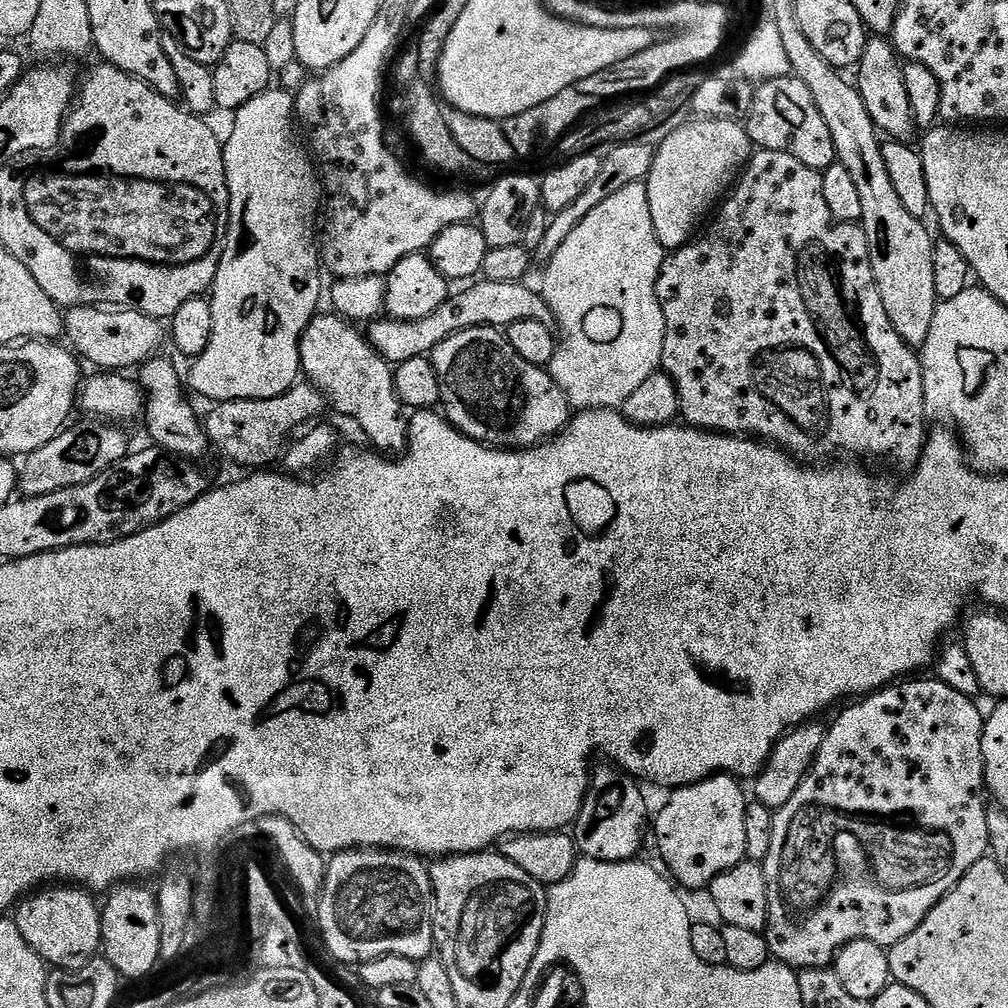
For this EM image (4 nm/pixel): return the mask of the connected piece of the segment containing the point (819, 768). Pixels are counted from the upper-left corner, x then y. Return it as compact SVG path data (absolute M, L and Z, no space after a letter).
M908 678L903 682L893 682L887 688L881 688L879 692L873 692L863 698L857 699L855 702L849 703L844 713L837 718L831 725L827 725L824 741L816 755L816 761L812 764L812 768L808 772L807 778L802 782L802 786L798 786L798 790L794 790L794 798L790 798L790 802L786 802L786 806L775 809L772 825L774 826L774 834L770 838L770 854L766 854L763 860L764 873L766 874L766 886L768 887L768 926L764 929L764 937L768 940L768 951L781 964L789 964L791 968L797 970L805 968L826 968L835 961L837 954L841 948L846 947L850 942L858 942L859 940L869 940L884 949L890 949L898 942L902 942L902 938L906 938L906 934L910 934L922 923L926 918L926 914L930 914L930 910L934 910L934 906L941 900L944 895L952 889L955 884L966 874L966 870L970 870L970 866L974 866L974 862L985 859L989 855L988 835L986 834L986 814L989 805L984 804L984 796L986 800L986 785L984 783L984 751L982 750L982 738L984 737L985 713L980 713L980 708L976 705L977 701L971 696L958 693L953 686L947 685L946 682L931 678L931 680L916 680L920 678Z

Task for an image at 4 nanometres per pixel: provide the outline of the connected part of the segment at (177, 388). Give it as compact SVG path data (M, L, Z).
M157 354L151 360L145 360L139 365L139 372L138 383L145 398L142 424L154 438L156 447L188 462L202 459L204 454L210 450L208 431L205 430L201 417L196 417L196 412L192 409L191 402L188 401L189 393L186 388L186 393L184 393L175 366L164 357L164 354Z

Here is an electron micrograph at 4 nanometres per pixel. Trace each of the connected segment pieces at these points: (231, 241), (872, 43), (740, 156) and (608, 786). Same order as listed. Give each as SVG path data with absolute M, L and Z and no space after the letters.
M269 90L258 94L246 106L236 109L234 119L236 125L228 140L226 136L223 141L228 179L228 233L218 274L210 289L214 330L210 334L210 346L191 361L191 391L214 404L265 400L288 392L302 372L300 338L308 323L318 315L316 307L320 304L322 257L318 247L318 217L322 212L322 180L305 145L296 141L293 93Z
M874 36L868 40L856 70L856 87L868 108L871 120L881 133L892 134L894 136L891 137L894 138L903 137L900 135L910 134L914 130L912 100L901 65L903 63L895 45L887 37Z
M692 118L689 124L674 129L658 144L646 183L650 218L654 218L654 234L665 250L693 243L700 223L709 219L725 193L735 185L752 159L753 151L747 127L727 119Z
M601 763L601 768L591 773L584 805L576 816L574 839L581 857L602 862L626 862L637 859L644 844L644 827L649 827L650 812L644 801L639 783L627 772L621 772L611 763Z

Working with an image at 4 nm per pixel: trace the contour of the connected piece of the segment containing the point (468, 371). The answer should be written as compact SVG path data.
M467 328L456 332L430 353L430 359L438 374L443 415L462 435L479 444L509 450L534 448L568 427L568 395L554 383L547 370L526 362L526 358L518 358L518 350L510 346L507 335L499 328Z

